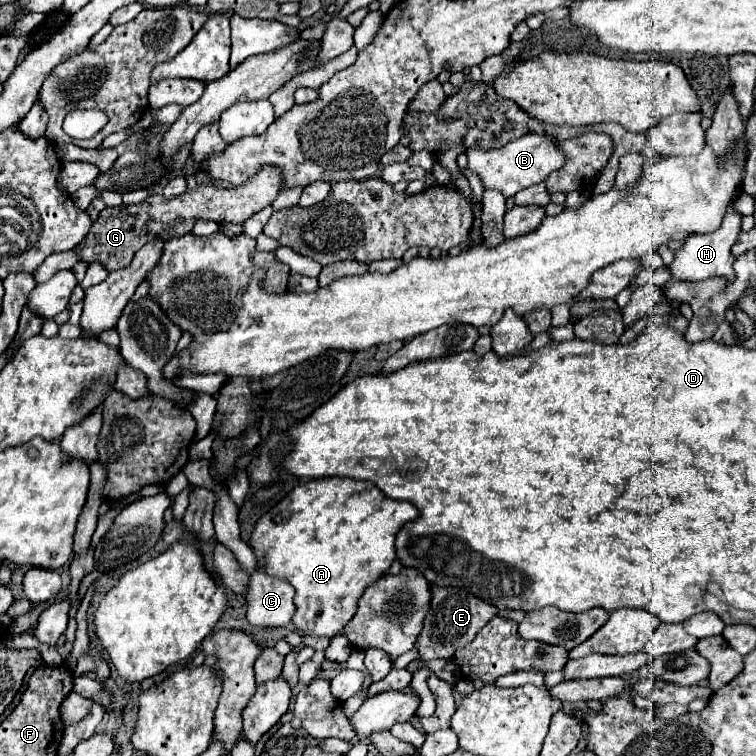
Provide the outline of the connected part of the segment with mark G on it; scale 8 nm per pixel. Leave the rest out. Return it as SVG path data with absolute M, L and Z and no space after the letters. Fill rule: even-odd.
M263 166L251 180L237 188L223 188L217 184L197 186L195 190L187 190L181 196L165 198L163 194L151 194L141 204L129 204L119 208L105 208L99 218L93 222L89 234L75 246L79 252L79 262L95 264L99 262L105 270L113 272L131 264L137 250L153 242L155 238L179 238L193 230L193 220L215 220L217 224L235 222L243 224L251 214L269 206L275 196L283 190L283 176L275 166Z

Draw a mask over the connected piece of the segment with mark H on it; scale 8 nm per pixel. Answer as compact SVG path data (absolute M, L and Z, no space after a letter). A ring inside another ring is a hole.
M729 206L719 230L715 230L711 234L693 234L693 236L685 238L685 246L675 252L675 260L669 266L673 272L673 278L685 280L685 282L699 282L699 280L705 280L711 276L725 276L727 280L733 280L735 278L735 272L733 272L735 258L731 254L731 248L733 248L739 232L741 232L741 216L733 210L733 206Z

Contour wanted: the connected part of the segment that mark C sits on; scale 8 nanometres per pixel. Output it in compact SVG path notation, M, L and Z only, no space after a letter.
M257 564L249 580L247 620L253 626L287 626L295 614L295 588L287 580L273 578Z

